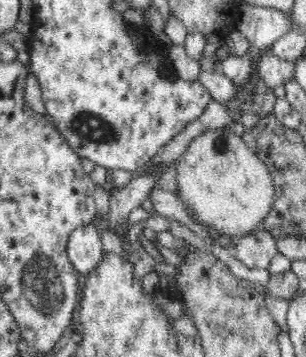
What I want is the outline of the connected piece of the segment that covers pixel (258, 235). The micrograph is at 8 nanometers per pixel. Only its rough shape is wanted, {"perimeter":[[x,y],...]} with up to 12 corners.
{"perimeter":[[262,226],[239,237],[237,259],[268,269],[278,253],[276,239]]}

